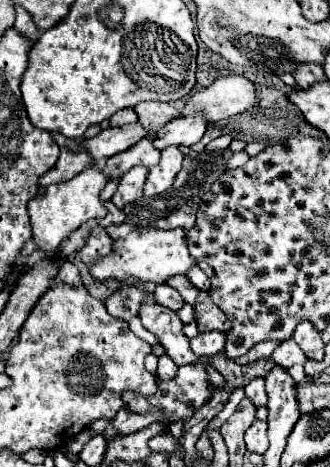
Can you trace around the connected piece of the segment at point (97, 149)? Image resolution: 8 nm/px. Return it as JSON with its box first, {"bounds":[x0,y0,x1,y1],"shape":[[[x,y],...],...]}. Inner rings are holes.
{"bounds":[84,123,152,161],"shape":[[[132,123],[116,129],[104,129],[92,139],[84,139],[84,147],[90,151],[94,161],[102,161],[116,153],[122,153],[124,149],[130,149],[144,137],[152,137],[152,133],[148,133],[148,129],[144,129],[140,123]]]}

